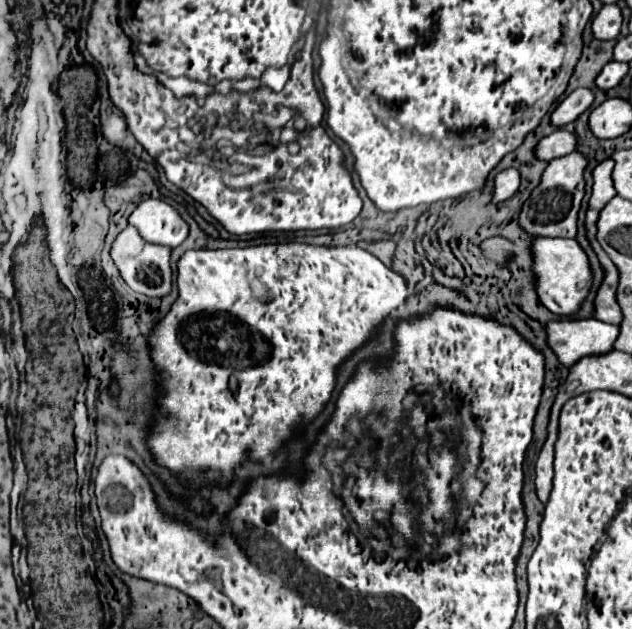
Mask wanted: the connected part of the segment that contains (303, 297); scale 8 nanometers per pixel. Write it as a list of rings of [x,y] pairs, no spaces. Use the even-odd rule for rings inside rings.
[[[295,241],[263,243],[244,248],[189,250],[181,256],[181,260],[177,264],[177,286],[179,286],[177,302],[171,306],[165,320],[161,320],[161,324],[157,324],[157,328],[149,336],[149,342],[153,346],[151,356],[157,364],[157,368],[163,372],[163,380],[165,380],[165,396],[155,406],[157,420],[155,420],[155,430],[151,434],[151,440],[149,440],[149,448],[161,466],[175,470],[181,478],[191,478],[191,484],[187,484],[189,488],[199,488],[201,484],[205,484],[209,480],[225,486],[231,480],[233,468],[237,468],[239,462],[243,462],[247,454],[253,456],[255,460],[261,460],[261,458],[273,454],[281,446],[283,440],[291,438],[293,428],[313,420],[323,410],[323,406],[327,404],[327,400],[331,396],[331,390],[335,384],[335,374],[333,374],[335,364],[345,360],[355,348],[359,348],[365,340],[369,340],[369,336],[375,332],[375,326],[407,298],[405,280],[397,272],[387,268],[381,260],[377,260],[373,254],[369,254],[367,250],[357,248],[357,246],[323,248],[323,246],[309,246],[309,244]],[[183,332],[195,332],[195,334],[191,334],[191,338],[183,338]],[[231,378],[237,380],[237,386],[233,390],[229,388]]]

